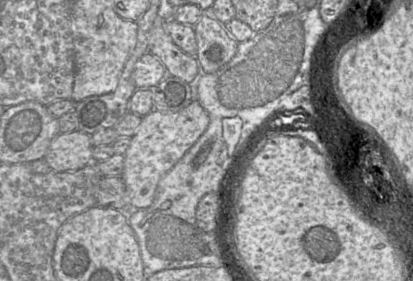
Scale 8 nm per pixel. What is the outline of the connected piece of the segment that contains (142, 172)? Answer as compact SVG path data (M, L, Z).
M198 101L178 112L151 111L142 118L124 155L122 179L127 191L127 209L149 207L160 179L195 144L209 125L209 116Z

